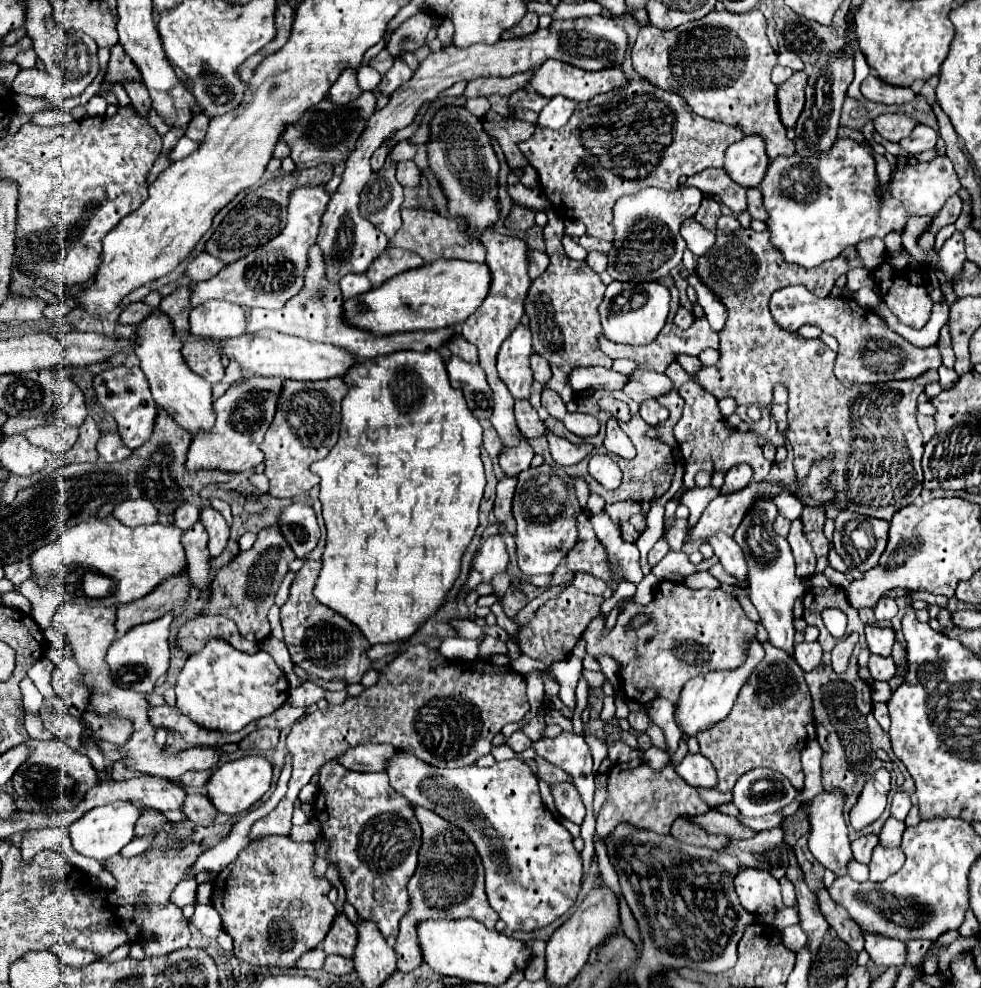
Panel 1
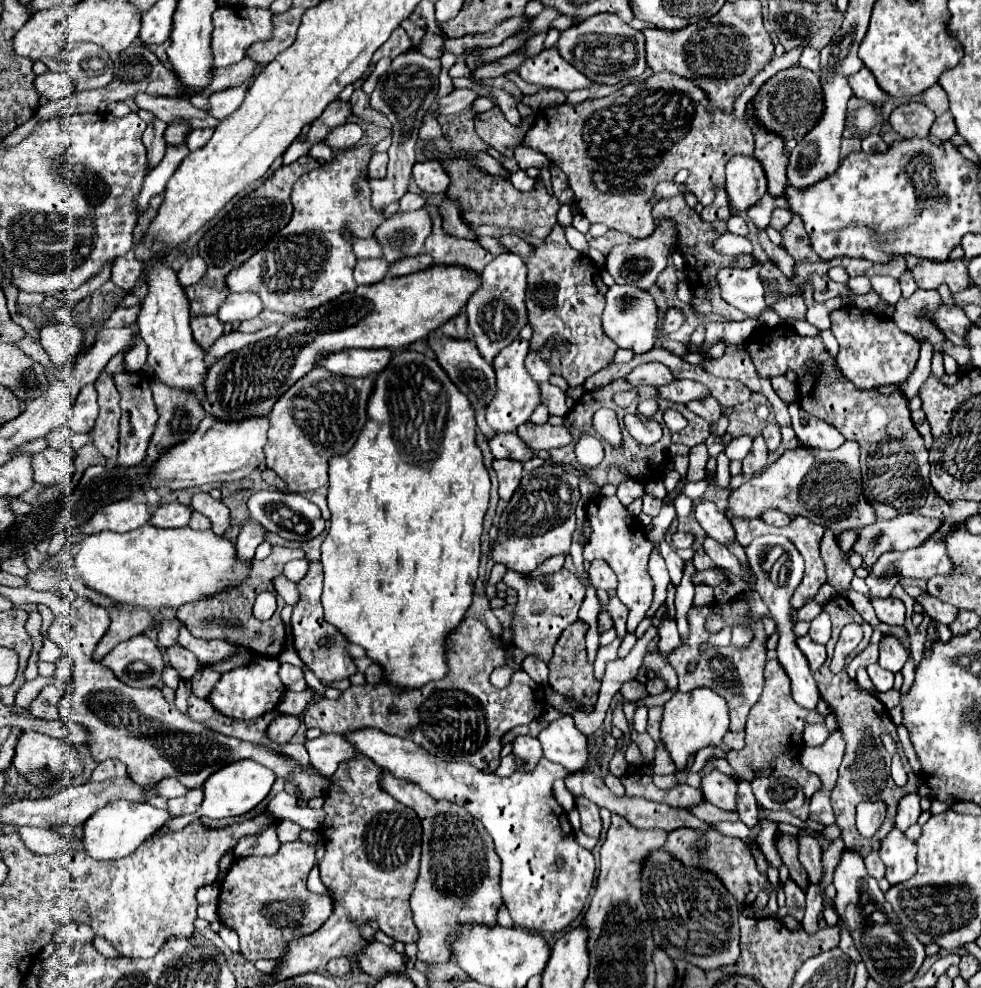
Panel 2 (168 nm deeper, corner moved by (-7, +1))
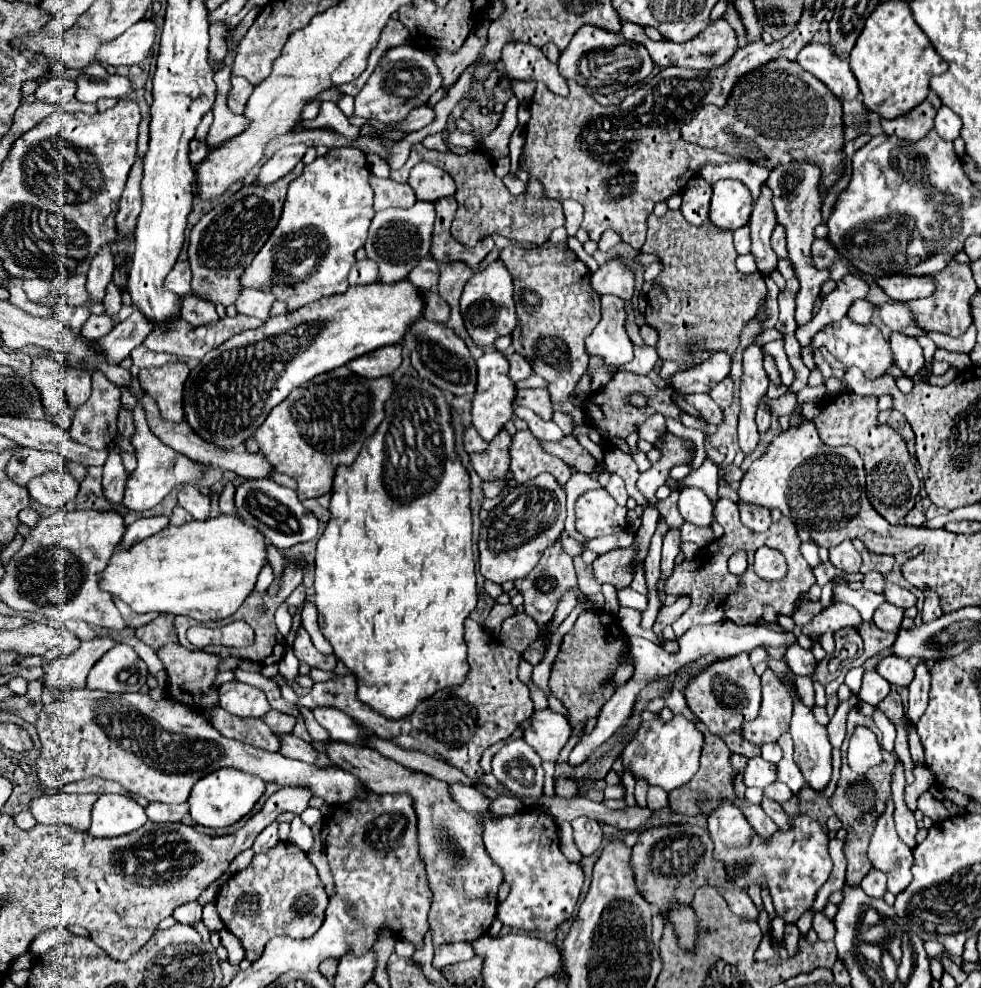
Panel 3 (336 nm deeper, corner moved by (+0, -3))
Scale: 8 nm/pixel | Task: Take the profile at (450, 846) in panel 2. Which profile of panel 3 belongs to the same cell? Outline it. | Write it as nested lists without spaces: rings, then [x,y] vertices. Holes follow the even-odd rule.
[[[329,742],[327,754],[335,766],[357,776],[375,794],[411,796],[417,814],[419,856],[425,862],[429,888],[433,892],[427,916],[433,948],[453,942],[473,942],[483,936],[497,916],[497,888],[503,882],[503,874],[485,852],[479,822],[463,808],[457,808],[447,794],[447,784],[423,772],[409,770],[367,746]]]

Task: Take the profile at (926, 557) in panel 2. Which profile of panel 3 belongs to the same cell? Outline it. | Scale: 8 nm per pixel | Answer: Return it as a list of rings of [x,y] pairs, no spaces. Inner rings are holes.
[[[869,572],[869,574],[865,574],[865,578],[863,578],[863,586],[867,588],[867,590],[871,590],[871,592],[877,592],[877,594],[883,594],[883,590],[885,590],[885,578],[879,574],[879,572]]]

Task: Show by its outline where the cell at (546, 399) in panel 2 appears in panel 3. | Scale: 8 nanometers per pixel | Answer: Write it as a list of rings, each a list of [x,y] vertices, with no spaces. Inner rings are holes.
[[[517,390],[515,402],[517,402],[517,406],[531,408],[543,420],[551,420],[551,416],[553,416],[549,390]]]

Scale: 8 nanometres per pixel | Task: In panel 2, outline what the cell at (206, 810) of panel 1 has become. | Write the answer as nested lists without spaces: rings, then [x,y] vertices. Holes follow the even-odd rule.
[[[188,790],[184,796],[168,800],[168,812],[172,816],[186,816],[186,814],[196,814],[200,808],[200,800],[202,800],[202,790]]]

